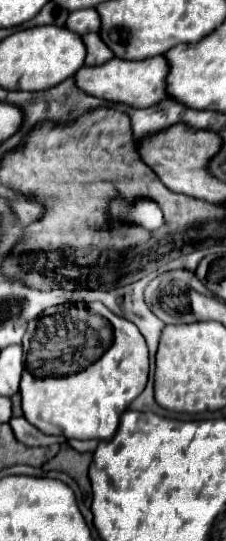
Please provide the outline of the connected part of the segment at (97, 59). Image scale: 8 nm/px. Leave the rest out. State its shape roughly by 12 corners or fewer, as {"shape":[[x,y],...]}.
{"shape":[[98,33],[82,35],[86,65],[114,57]]}

